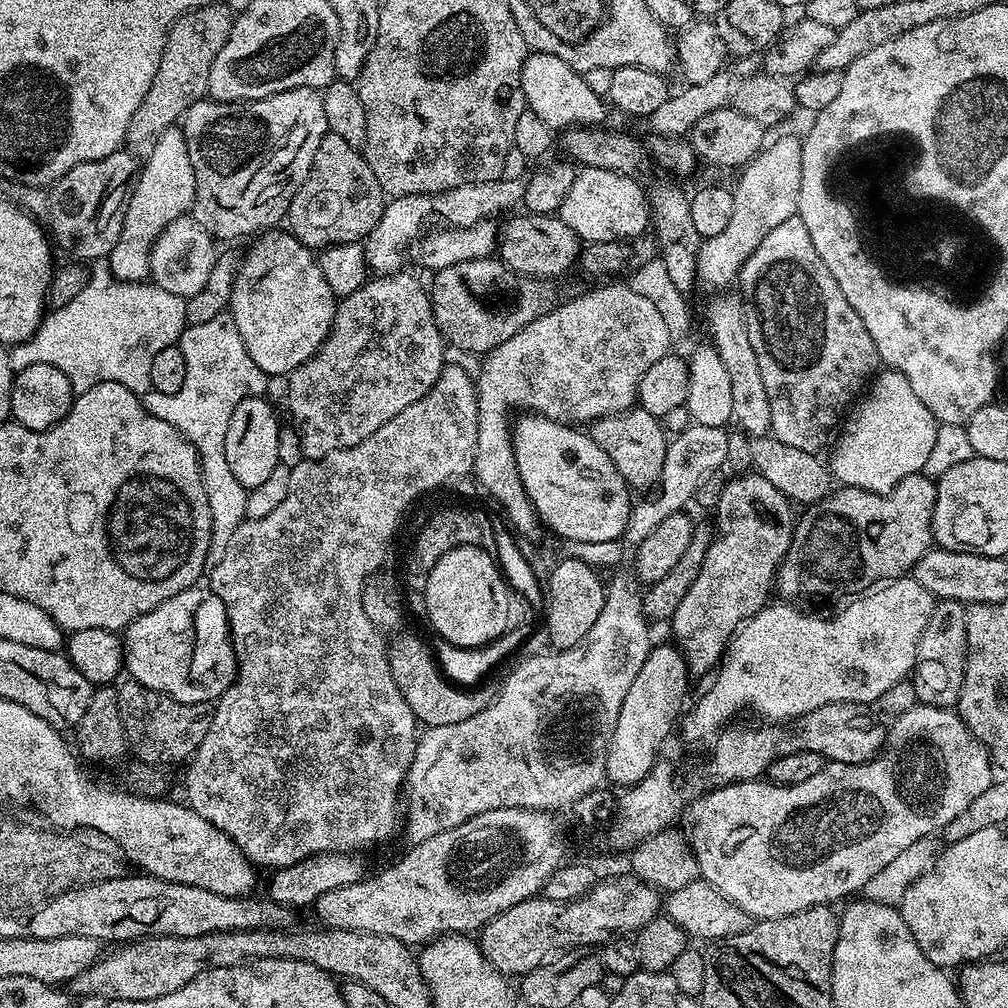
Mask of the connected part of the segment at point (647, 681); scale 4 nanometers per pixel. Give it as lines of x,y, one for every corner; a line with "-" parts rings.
657,643
653,646
646,662
642,662
642,670
638,670
638,678
634,678
630,690
626,690
626,698
622,698
622,710
618,710
618,722
614,726
614,734
610,738
610,746
606,754
606,776
609,781
631,786
642,782
646,774
650,774
650,770
661,759
660,747
663,746
664,739
671,734
675,724
677,727
685,711
684,699
688,696
688,680
690,681
688,663
684,661
684,656
675,643

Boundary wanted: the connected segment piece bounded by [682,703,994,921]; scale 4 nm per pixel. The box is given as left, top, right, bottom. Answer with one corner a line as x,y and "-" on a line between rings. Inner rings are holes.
917,703
910,706
910,710
906,710
898,720
899,723
904,724
928,724
928,740
924,736
907,736
904,732
896,732
893,736
891,733
887,737
884,749
873,760
867,760
865,764
828,762
825,763
822,770
818,770
818,774
810,774
810,778
806,778
806,782
776,784
764,778
743,780
737,784
724,784
720,788
705,791
703,796
696,797
688,805
682,817
682,831
692,848
692,853
696,856
698,870
704,881
717,888
726,900
734,902
734,906
738,906
748,917
755,918
757,921
786,918
790,914
798,914
808,908
832,906
835,905
835,900
847,901
849,898
863,893
866,882
870,882
870,878
874,878
874,874
878,874
878,870
885,868
895,856
902,854
902,850
914,846
914,842
918,842
922,838
937,835
948,823
953,822
954,818
966,810
974,798
982,793
982,790
986,790
993,783
994,765
991,756
988,755
988,749
985,748
981,740
974,738
974,734
952,708
939,708
938,706

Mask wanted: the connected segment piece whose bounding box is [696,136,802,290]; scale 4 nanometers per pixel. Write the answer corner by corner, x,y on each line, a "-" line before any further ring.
784,136
765,145
759,155
751,163
744,166
739,173
739,180
734,184
732,197
734,198
733,213
730,214
729,225
722,233
700,243
699,254
696,256
697,281
712,290
722,290
733,285
740,275
741,267
746,258
758,248
758,242
774,230
786,218
796,215
798,206
798,186
802,186
802,143
792,136

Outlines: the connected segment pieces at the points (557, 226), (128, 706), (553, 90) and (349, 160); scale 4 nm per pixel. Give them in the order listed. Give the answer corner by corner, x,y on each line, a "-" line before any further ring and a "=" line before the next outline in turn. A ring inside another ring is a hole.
523,214
512,220
508,233
503,233
498,244
498,256
506,267
511,268
517,276
535,276
537,278
557,278
568,267
577,263
582,249
579,236
560,220
559,215
537,216
=
128,678
125,679
124,685
119,685
117,691
118,706
121,710
122,726
127,736
127,747
136,760
144,760
146,763
157,766
167,766
166,764
176,764
179,760
187,761
198,747
196,740
202,742
200,732
204,731
204,714
208,708
202,712
200,710
202,704
183,704
174,698
170,698
166,694
162,694
158,690
150,690
146,686
142,686
138,681
-
168,732
188,732
186,735
168,735
=
532,52
525,58
520,75
520,85
527,111
538,114
538,118
542,118
542,122
546,122
546,126
550,126
553,130
567,130
573,126
603,125
605,123
603,121
605,101
602,96
602,101
600,101
599,94
584,80
587,79
570,66
566,66
566,62
562,62
562,58
554,58
554,54
545,52
=
327,132
322,142
318,142
318,150
314,154
314,162
310,166
307,178
290,202
286,224
293,236
313,250
329,248
332,244
342,242
363,241
382,218
385,203
386,194
378,178
374,178
374,170
370,170
370,166
364,161
363,151
338,138
338,134

